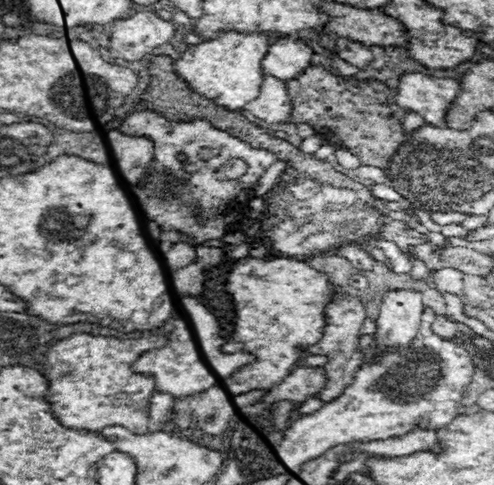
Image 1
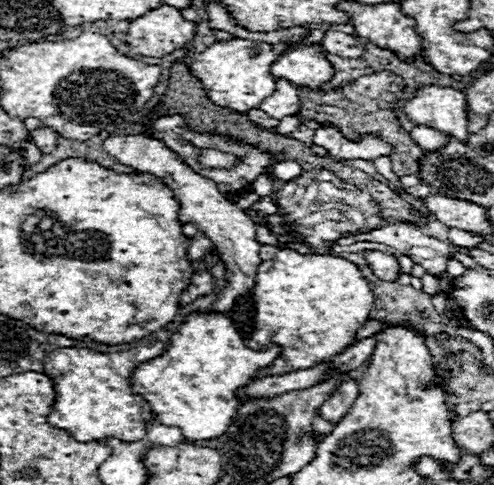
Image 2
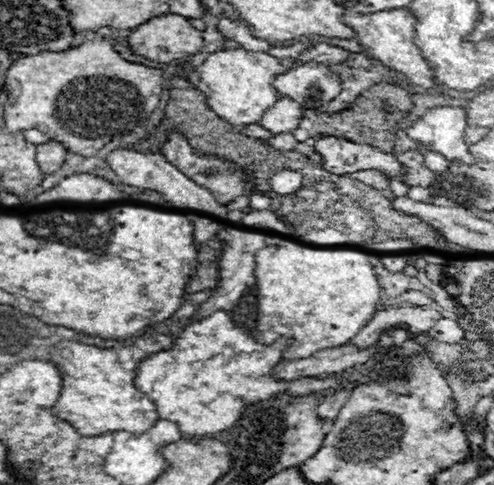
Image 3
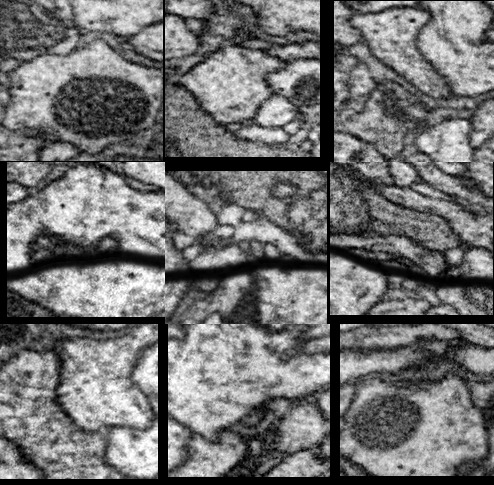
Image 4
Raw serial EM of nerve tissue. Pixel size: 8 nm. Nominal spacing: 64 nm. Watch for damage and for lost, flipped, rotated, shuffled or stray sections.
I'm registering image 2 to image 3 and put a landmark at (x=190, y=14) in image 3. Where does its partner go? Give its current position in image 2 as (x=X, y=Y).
(x=190, y=9)

